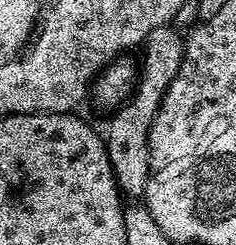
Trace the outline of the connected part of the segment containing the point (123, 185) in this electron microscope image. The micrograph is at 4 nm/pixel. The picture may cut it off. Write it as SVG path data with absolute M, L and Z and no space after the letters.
M165 25L161 28L155 28L149 34L143 43L143 64L140 63L139 75L136 81L136 89L134 93L118 107L112 114L113 118L109 122L107 134L105 130L105 141L107 143L107 155L109 156L110 166L114 170L115 181L119 185L120 191L127 197L142 197L146 193L147 182L151 172L151 149L148 148L148 134L151 131L153 120L156 113L160 110L161 100L165 92L168 90L169 84L172 83L173 77L180 70L183 63L185 40L182 33L172 25Z

